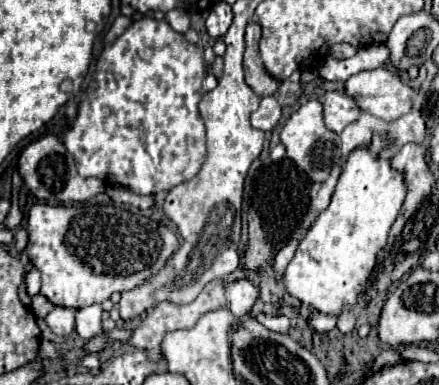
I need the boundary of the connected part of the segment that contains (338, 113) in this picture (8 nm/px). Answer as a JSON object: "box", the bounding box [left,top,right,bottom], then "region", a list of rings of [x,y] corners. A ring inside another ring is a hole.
{"box":[324,92,360,134],"region":[[[326,92],[324,94],[324,122],[328,130],[340,134],[348,124],[352,124],[360,116],[360,108],[356,102],[344,92]]]}

